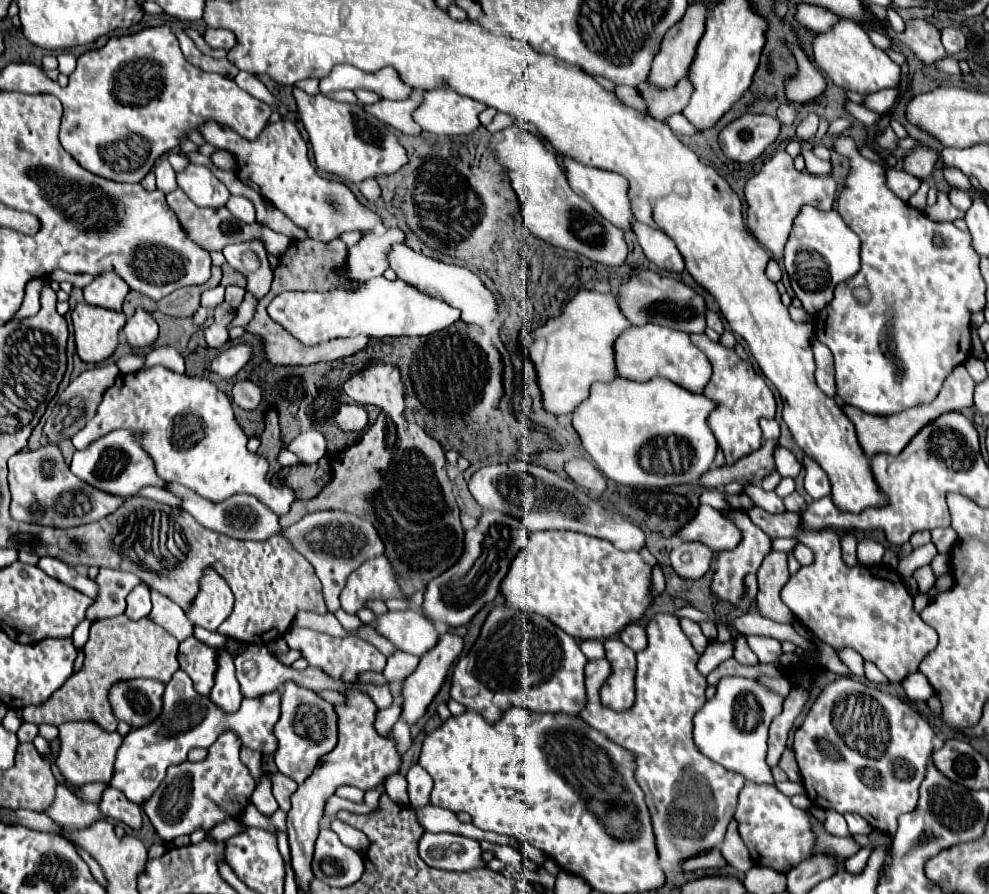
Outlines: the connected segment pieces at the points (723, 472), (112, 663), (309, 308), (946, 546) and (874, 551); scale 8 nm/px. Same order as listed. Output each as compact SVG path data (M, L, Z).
M764 440L760 450L756 450L750 456L738 460L736 464L732 464L732 466L726 464L722 468L708 470L700 478L700 484L710 486L710 488L720 488L720 486L724 486L728 482L740 482L740 484L760 482L768 474L776 472L774 452L776 452L778 446L780 446L778 440Z
M116 616L94 622L84 652L86 660L82 670L72 674L72 678L68 678L68 684L64 682L64 686L56 690L56 694L48 702L44 702L44 706L26 706L22 712L24 722L60 726L68 720L94 720L106 730L116 730L118 720L112 714L112 706L108 702L108 690L116 682L132 678L154 678L160 682L170 682L172 674L180 668L176 658L178 640L174 640L174 636L170 636L162 626L150 622L150 618L132 622L126 616Z
M372 278L354 292L340 290L340 288L330 290L330 292L282 292L270 302L268 314L272 320L282 324L292 336L296 336L300 342L308 346L316 346L320 342L328 342L334 338L348 338L348 336L360 336L360 334L366 334L370 338L428 336L452 326L452 322L460 318L460 310L448 306L444 300L432 298L408 282L386 280L386 278Z
M934 528L931 531L931 541L939 553L948 554L957 540L956 532L951 528Z
M862 538L858 542L858 558L860 558L862 564L876 566L876 564L882 562L882 556L884 556L884 546L878 540Z

